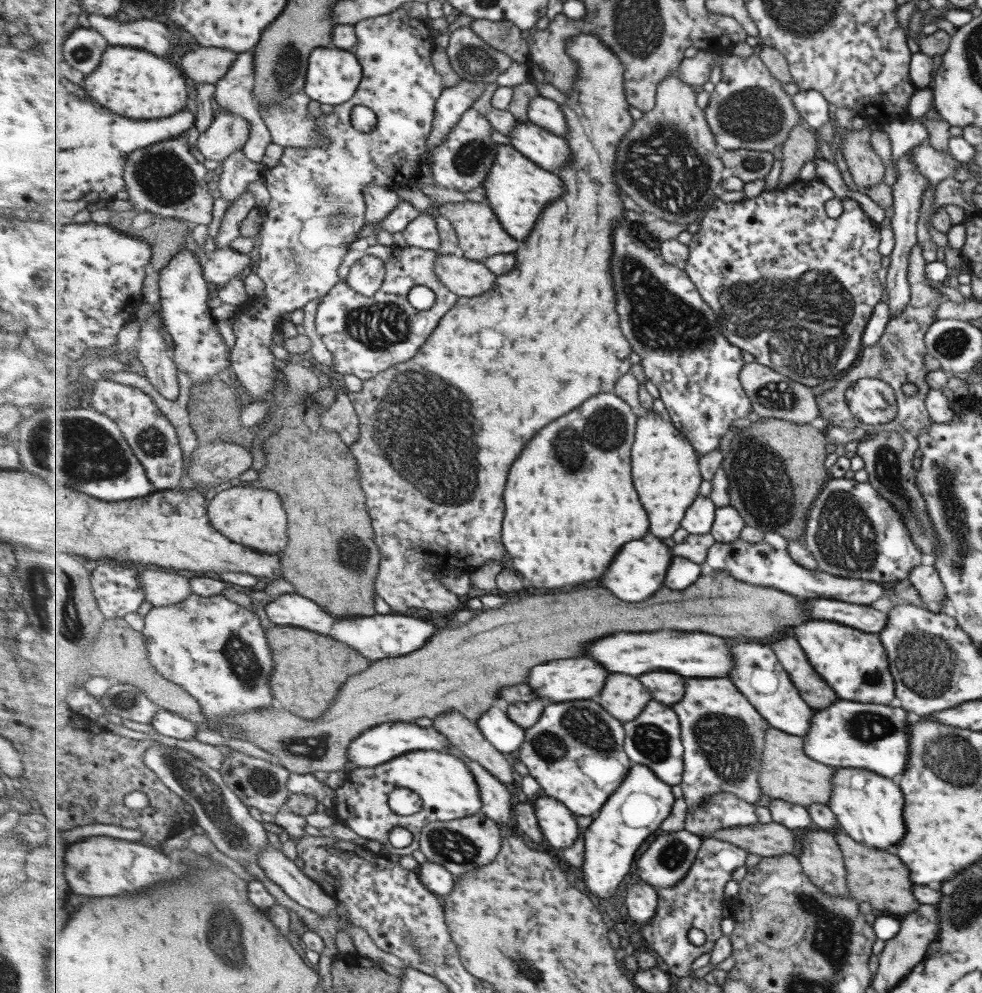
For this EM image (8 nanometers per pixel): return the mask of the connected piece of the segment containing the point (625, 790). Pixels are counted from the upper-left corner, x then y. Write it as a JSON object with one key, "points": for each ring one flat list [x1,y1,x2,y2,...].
{"points":[[633,763,622,786,613,793,586,829,585,864,578,873,584,891,605,900,613,898,625,876,631,872,643,842,651,838,651,834,671,816,675,800,677,798,671,785,661,780,652,768]]}

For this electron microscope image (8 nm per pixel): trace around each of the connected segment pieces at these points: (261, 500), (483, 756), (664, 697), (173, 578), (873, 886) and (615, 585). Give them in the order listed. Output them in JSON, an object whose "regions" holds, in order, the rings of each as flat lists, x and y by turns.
{"regions":[[[240,484,217,494,211,494,208,505,209,520,219,532,225,532,229,540,245,545,255,552,277,554,287,544,287,512,283,508,281,496,269,489]],[[449,711,444,715,433,720,433,726,447,736,451,744,492,772,501,782,511,784,515,780,511,776,514,766,509,764,509,756,489,742,476,722,468,720,462,712]],[[649,672,649,676,641,676,641,682,653,692,655,700,673,706,680,703,685,696,685,678,673,672]],[[145,567,138,579,141,589,145,590,147,603,153,607,173,605,193,594,191,578,161,571,161,568]],[[841,828,833,829,833,836,836,836,843,854,847,883,854,890,850,898,858,900,858,902,867,902,875,910,889,910,890,915,904,916,916,911,920,904,913,898,913,884,907,880,905,866,899,862,897,856,859,844]],[[649,534,641,540,629,542,625,548,621,548,621,556,617,556,617,560,613,560,613,568,609,568,609,572,605,572,605,576,601,578,601,584,607,586,617,598,621,598,625,602,641,602,641,600,653,596,663,586,667,570,669,570,669,566,672,566,674,559,671,548,667,544,663,544,659,538]]]}

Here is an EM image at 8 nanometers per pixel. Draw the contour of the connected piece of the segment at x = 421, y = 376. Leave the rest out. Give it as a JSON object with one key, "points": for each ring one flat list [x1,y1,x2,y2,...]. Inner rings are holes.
{"points":[[579,33,574,36,567,44,567,51,571,53,580,68,580,78,576,80,575,88,566,94,567,104,562,106,563,113,569,121,569,132,565,138,571,147,572,158,574,158,571,163,573,168,556,173,565,182,564,195,553,204,549,203,549,208,545,210,545,216,541,216,541,220,537,220,537,228,533,230,533,236,529,236,529,240,525,242,527,252,515,254,519,258,519,262,527,262,527,264,519,264,513,269,513,272,498,277,496,286,491,291,484,292,483,295,473,298,460,297,456,306,441,319,436,328,437,332,433,331,421,352,418,352,407,362,396,364,388,368,387,371,380,372,376,378,364,381,360,391,348,392,360,416,360,429,362,430,359,442,353,444,351,448,361,464,361,468,359,468,361,484,367,492,369,512,373,516,373,528,377,532,377,546,381,549,383,556,381,574,379,574,376,584,376,594,383,598,392,612,401,610,401,614,405,614,407,608,427,608,431,612,439,610,439,614,450,615,464,607,464,600,456,599,453,592,449,592,447,586,443,586,439,576,445,571,453,570,453,568,459,568,469,574,487,563,503,560,503,556,506,561,510,560,509,556,505,556,508,549,505,548,502,534,506,515,504,492,507,488,507,476,511,472,513,460,519,458,525,444,541,428,545,428,553,420,569,414,571,410,579,408,592,396,613,392,620,377,632,370,629,356,633,354,634,350,619,326,621,320,617,314,617,294,615,294,615,286,613,286,613,274,609,270,611,258,613,258,613,230,622,220,627,219,625,204,621,200,621,188,616,183,613,184,613,178,616,177,617,148,619,148,623,136,632,131,635,124,633,116,629,112,631,106,626,96,626,68,617,53,602,43,598,36,592,34],[427,564,435,565,435,569,427,569,425,567]]}

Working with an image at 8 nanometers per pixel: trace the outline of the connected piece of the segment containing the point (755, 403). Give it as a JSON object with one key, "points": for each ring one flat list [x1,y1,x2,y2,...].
{"points":[[760,362,747,363,744,370,741,371,740,380,752,400,753,411,762,418,778,418,799,424,814,424,815,418,818,418,820,414,811,387,807,387]]}

